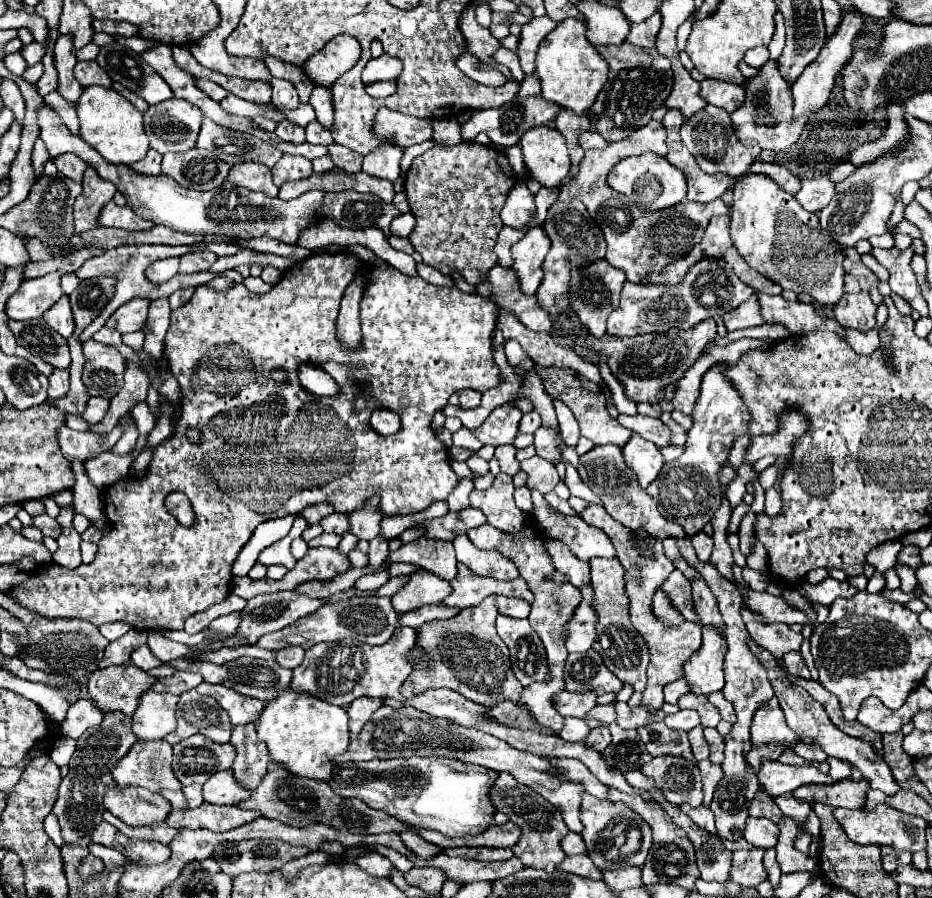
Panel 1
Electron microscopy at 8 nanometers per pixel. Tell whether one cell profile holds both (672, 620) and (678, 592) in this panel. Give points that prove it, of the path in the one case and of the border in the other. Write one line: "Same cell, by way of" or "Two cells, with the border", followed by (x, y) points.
Two cells, with the border (660, 589), (668, 595), (675, 610), (678, 610), (682, 617), (686, 618), (686, 621)

